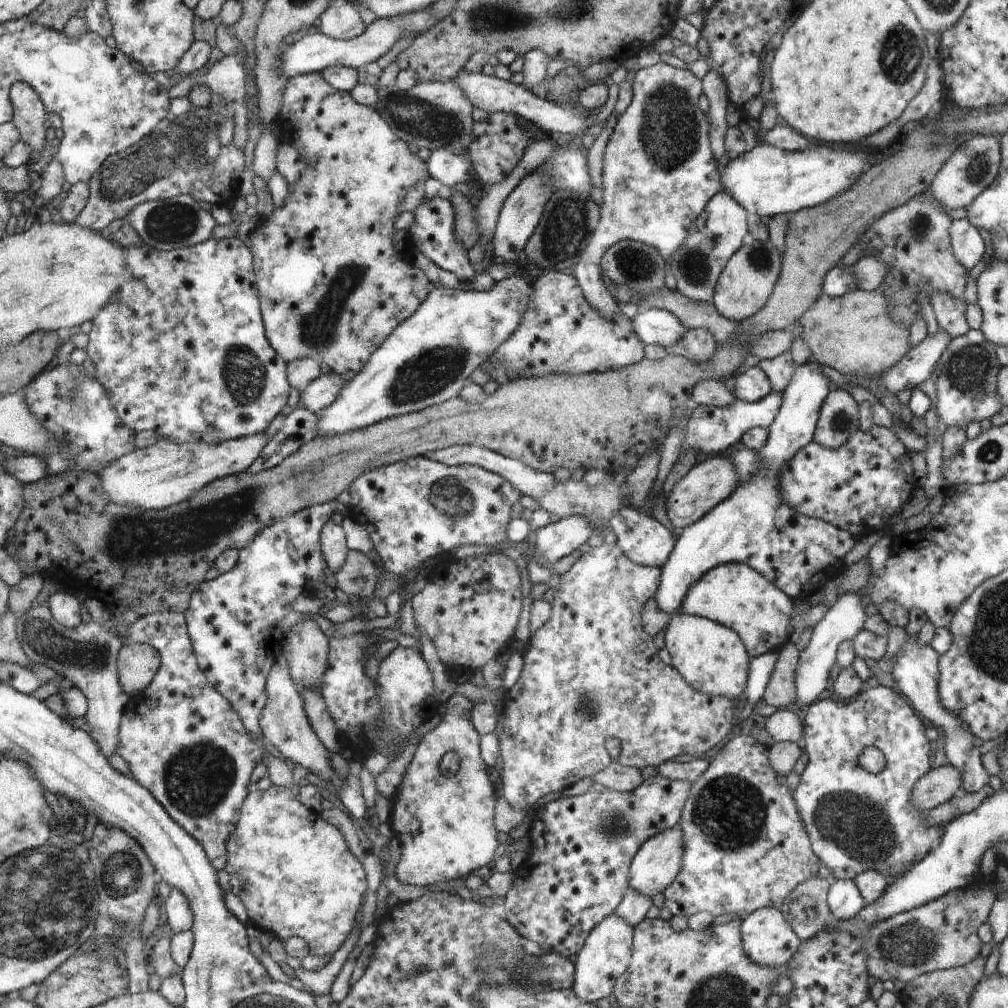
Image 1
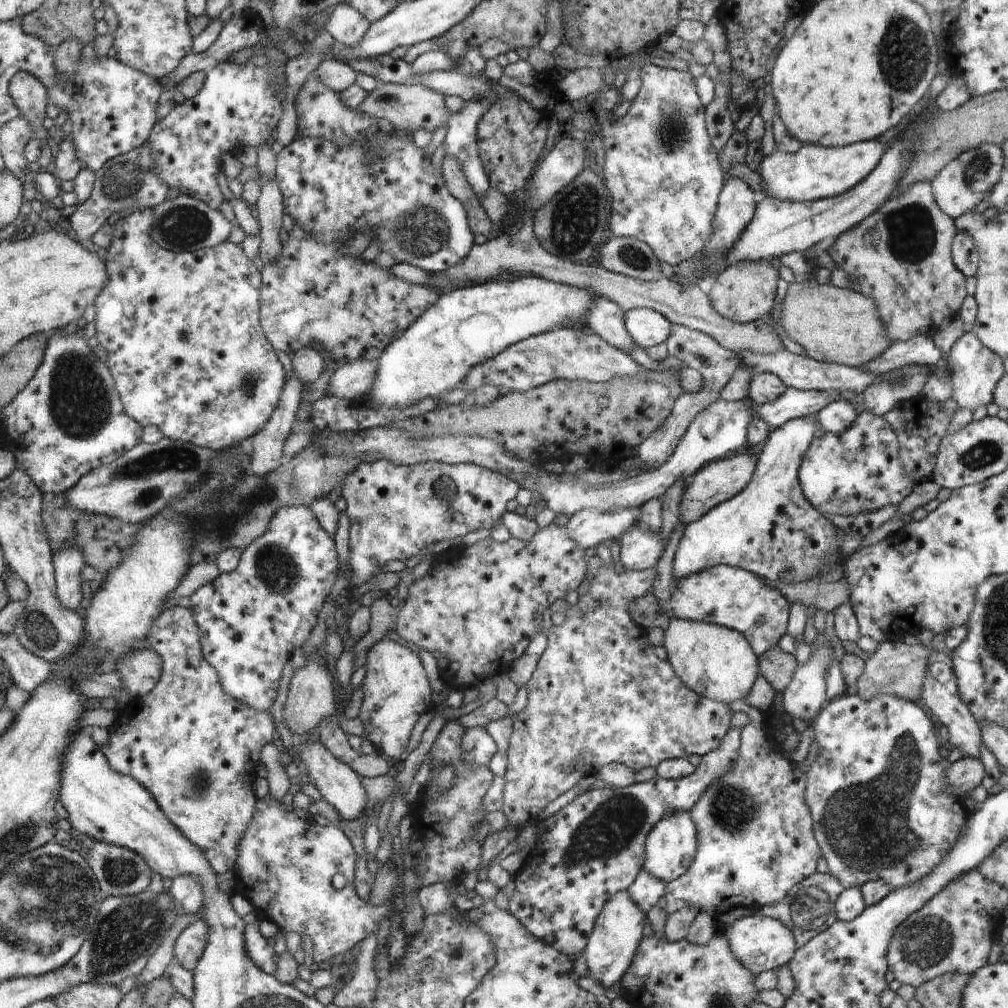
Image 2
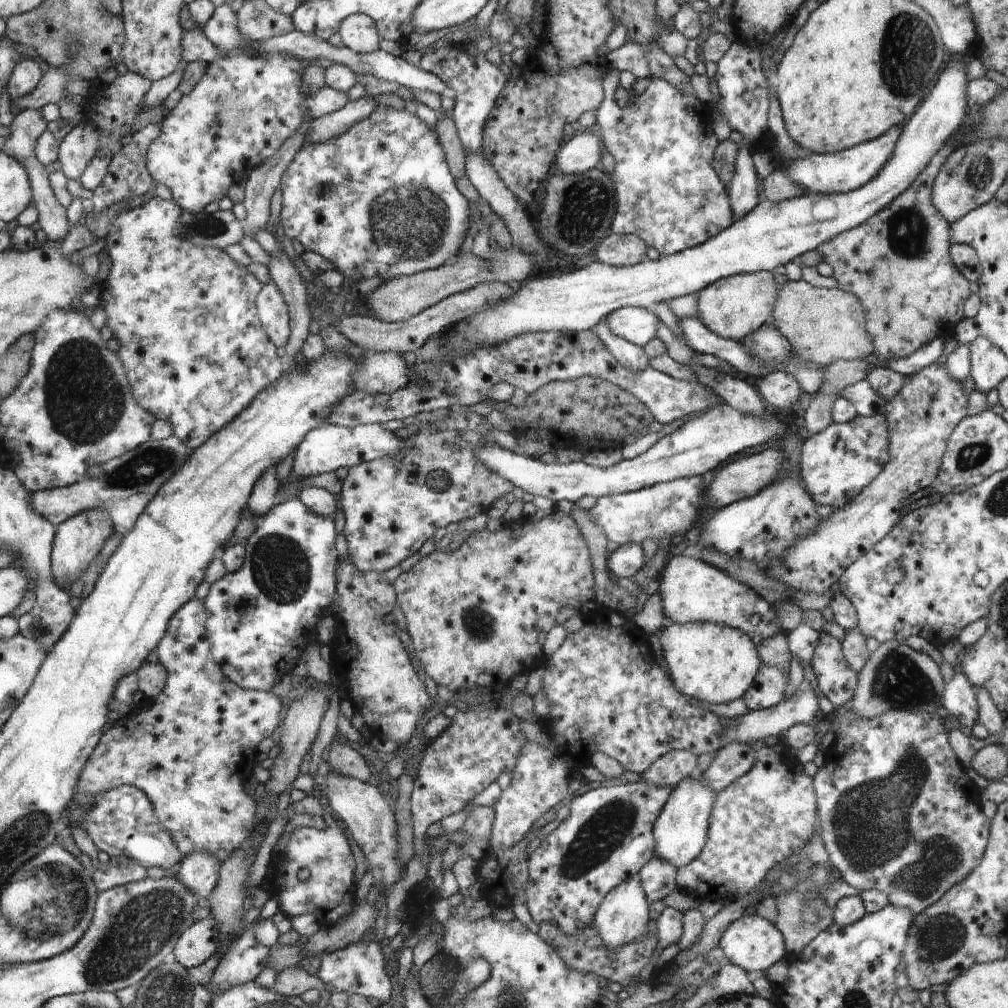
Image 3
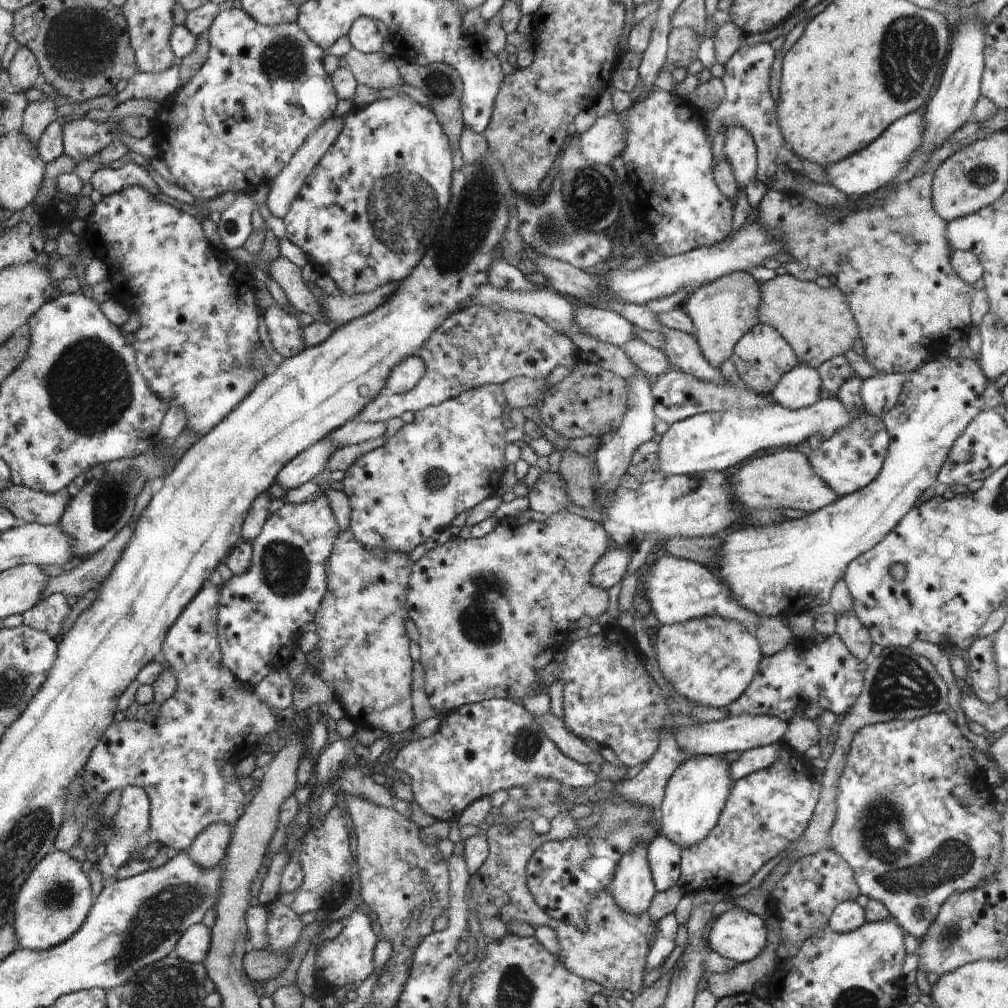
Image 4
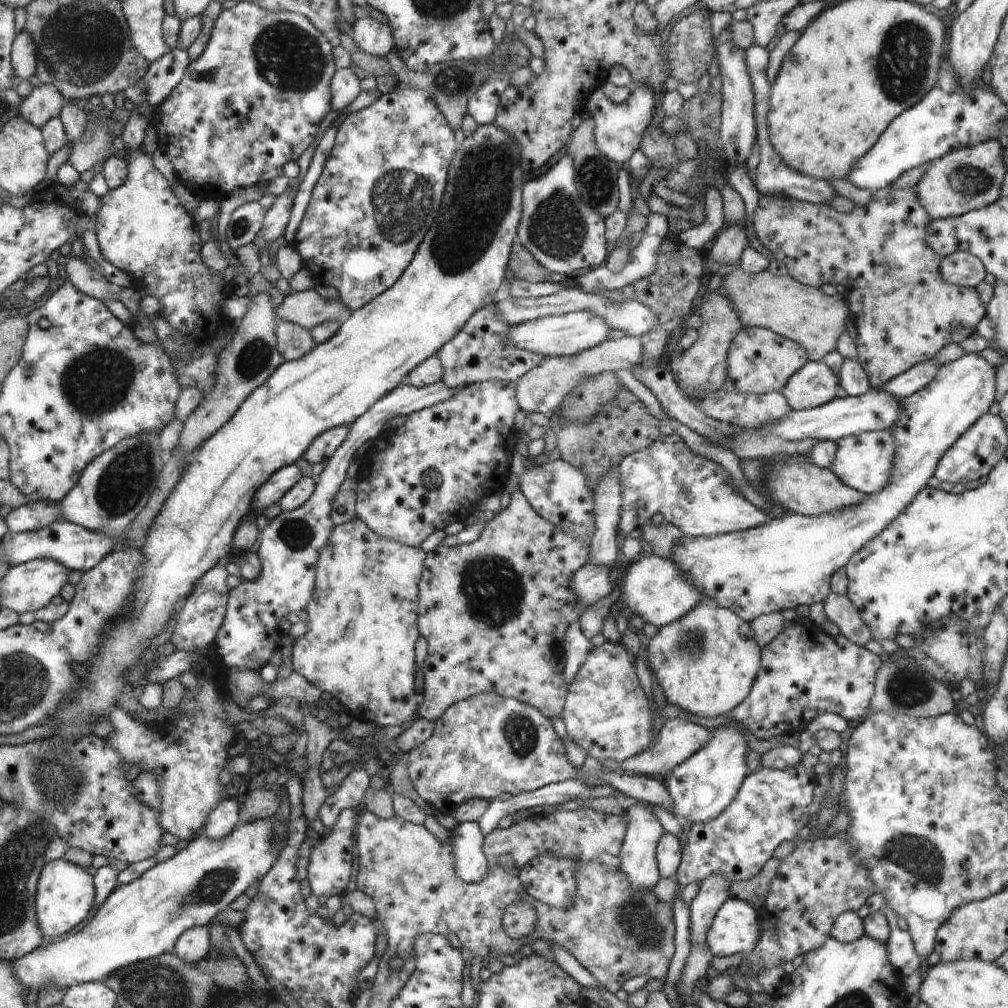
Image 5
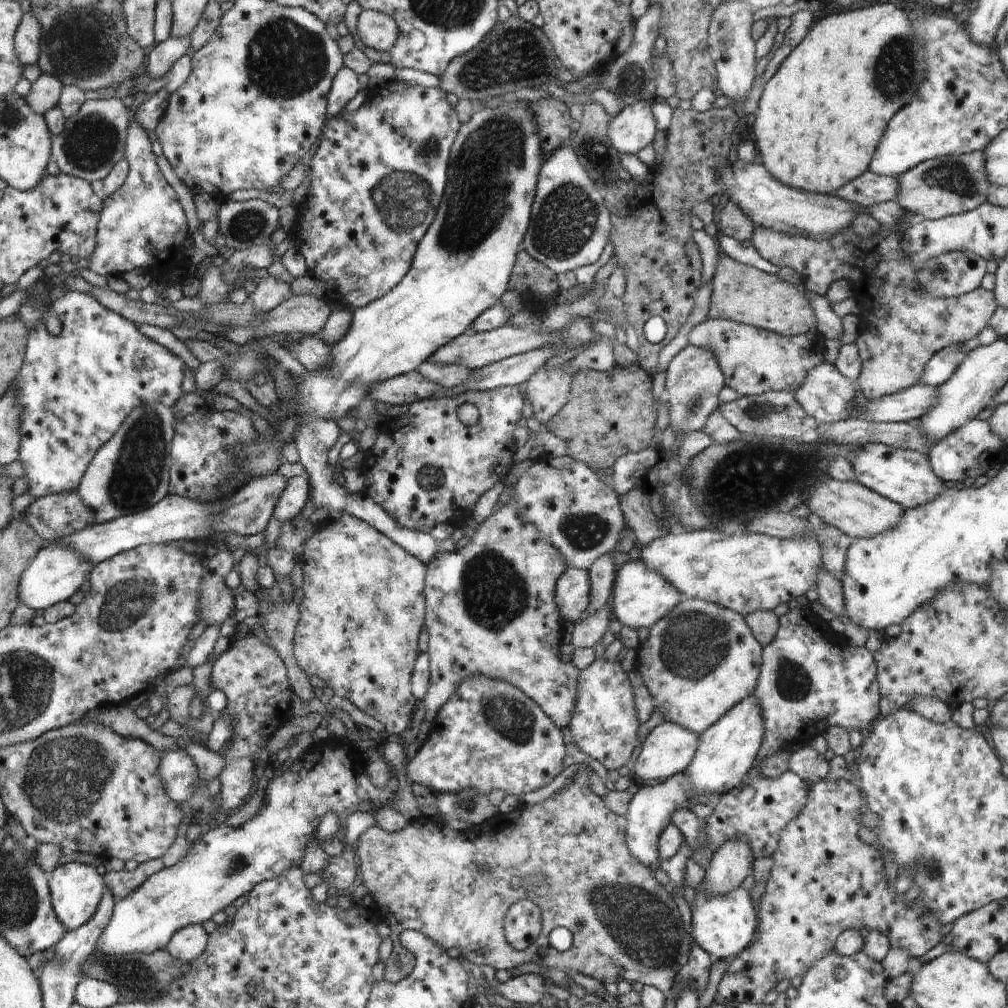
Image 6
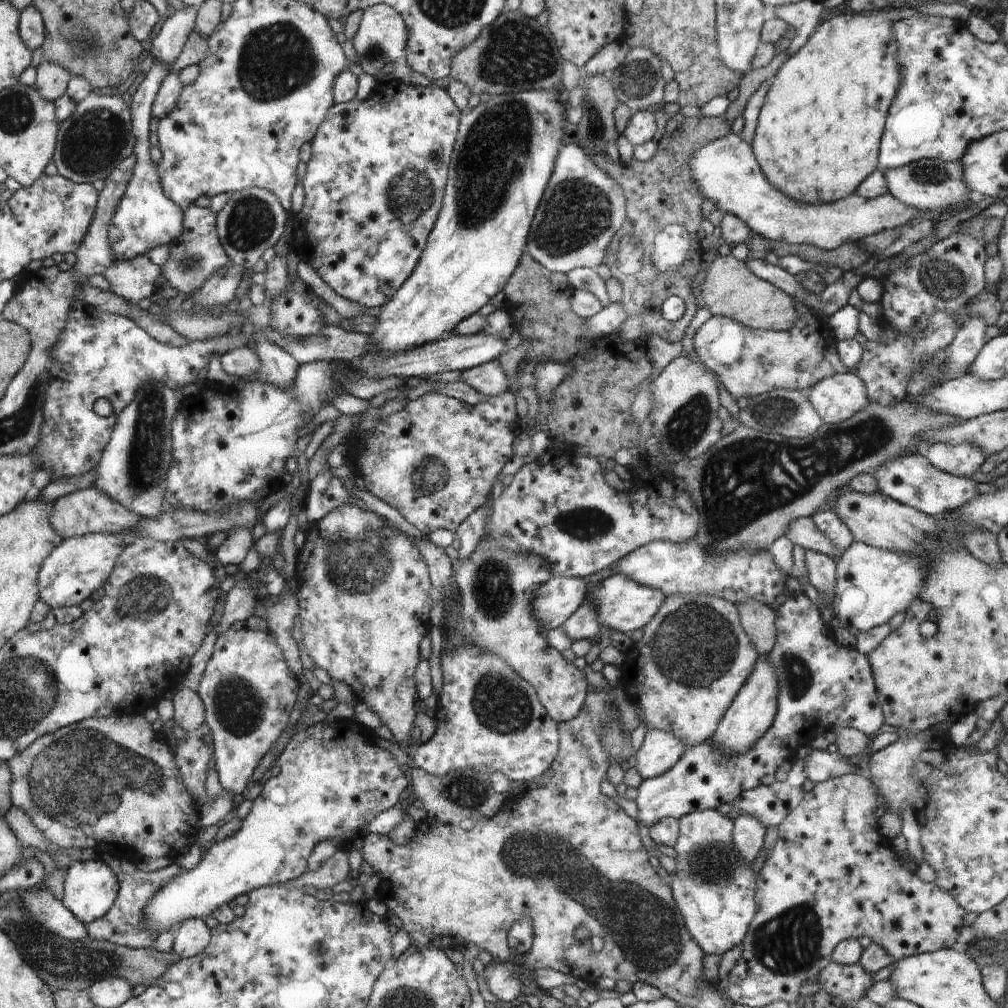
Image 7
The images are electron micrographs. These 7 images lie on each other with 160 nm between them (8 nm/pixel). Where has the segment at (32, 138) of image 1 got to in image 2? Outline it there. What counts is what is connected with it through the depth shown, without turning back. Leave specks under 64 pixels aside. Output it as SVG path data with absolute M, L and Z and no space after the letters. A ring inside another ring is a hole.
M20 71L11 82L11 94L20 108L20 114L26 115L35 126L36 137L44 142L43 155L40 164L45 168L54 162L55 154L48 145L48 129L44 126L44 118L49 116L51 96L41 77L28 71Z

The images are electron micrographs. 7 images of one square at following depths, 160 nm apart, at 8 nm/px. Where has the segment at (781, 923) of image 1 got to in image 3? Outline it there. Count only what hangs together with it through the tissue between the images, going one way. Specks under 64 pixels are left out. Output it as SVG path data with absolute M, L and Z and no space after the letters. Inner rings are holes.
M743 915L728 925L719 942L728 962L743 968L751 975L765 974L773 964L787 956L787 946L781 931L760 915Z

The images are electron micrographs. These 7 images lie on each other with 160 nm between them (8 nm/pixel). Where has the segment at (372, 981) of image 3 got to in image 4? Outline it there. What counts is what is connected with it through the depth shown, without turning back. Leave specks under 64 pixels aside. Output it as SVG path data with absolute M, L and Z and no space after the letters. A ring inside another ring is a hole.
M356 908L344 920L344 928L336 938L318 945L315 968L317 972L320 972L320 980L324 980L326 984L336 986L339 989L346 987L346 984L361 984L362 980L368 980L370 972L372 972L374 946L376 946L376 936L372 932L370 920L366 918L366 912Z

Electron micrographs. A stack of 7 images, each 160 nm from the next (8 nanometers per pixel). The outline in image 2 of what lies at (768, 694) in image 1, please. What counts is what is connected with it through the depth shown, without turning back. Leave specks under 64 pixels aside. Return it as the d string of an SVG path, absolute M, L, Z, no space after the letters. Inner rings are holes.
M778 645L761 654L761 673L769 679L779 696L790 684L792 675L799 665L794 654L784 652Z

